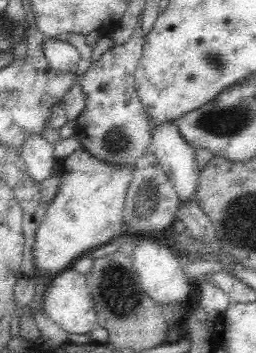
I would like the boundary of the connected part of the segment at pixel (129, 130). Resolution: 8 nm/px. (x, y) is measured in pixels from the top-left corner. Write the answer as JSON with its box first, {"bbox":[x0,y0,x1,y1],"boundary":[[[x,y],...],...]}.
{"bbox":[75,18,151,167],"boundary":[[[139,18],[137,27],[126,44],[114,43],[84,74],[77,77],[83,96],[85,95],[85,108],[76,119],[75,136],[85,151],[100,161],[118,167],[135,165],[135,162],[148,152],[151,144],[150,118],[134,86],[134,73],[142,58],[144,44],[141,18]]]}

